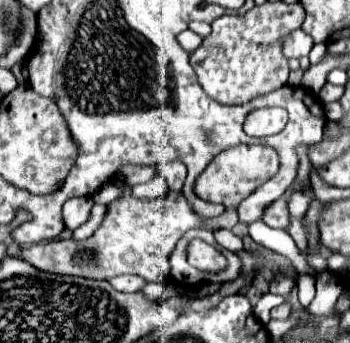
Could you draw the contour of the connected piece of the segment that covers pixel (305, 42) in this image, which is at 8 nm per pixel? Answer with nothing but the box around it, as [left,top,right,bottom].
[283,30,313,58]

